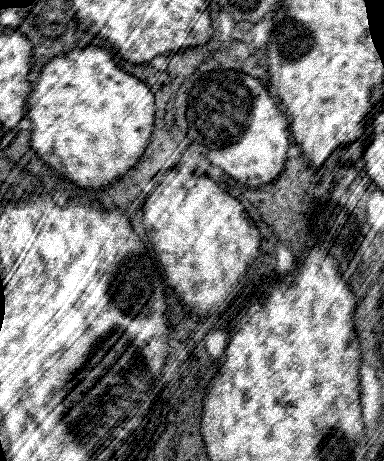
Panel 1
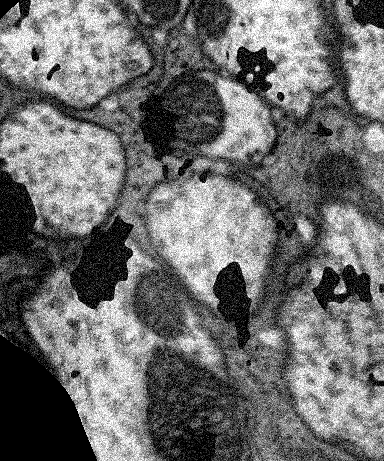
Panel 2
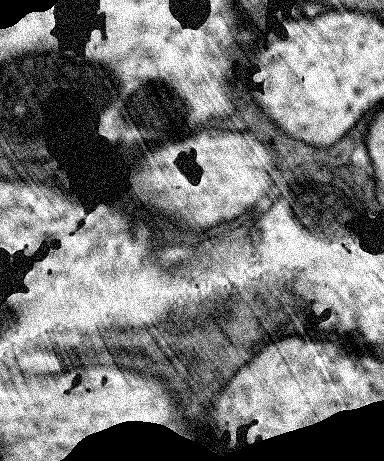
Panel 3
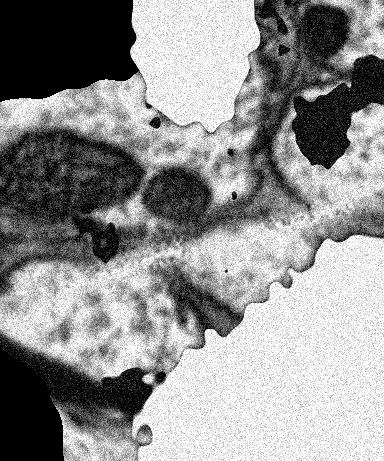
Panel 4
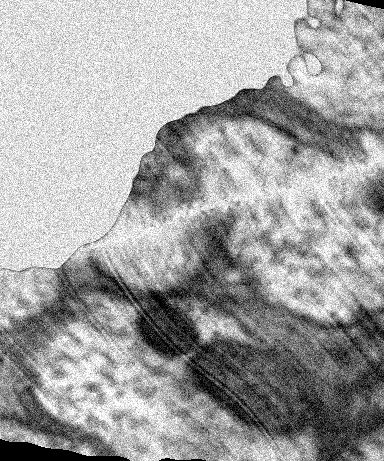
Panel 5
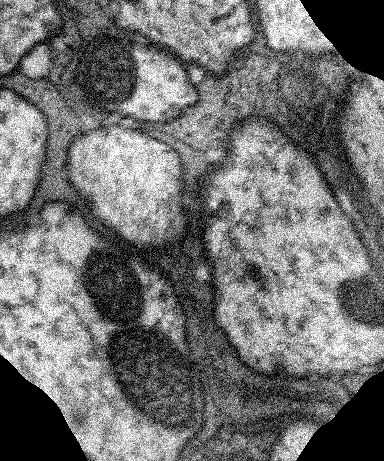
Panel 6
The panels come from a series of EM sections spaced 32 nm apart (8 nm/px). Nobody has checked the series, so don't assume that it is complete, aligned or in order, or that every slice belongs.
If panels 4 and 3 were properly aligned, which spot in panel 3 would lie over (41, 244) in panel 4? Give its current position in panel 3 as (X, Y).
(11, 163)

